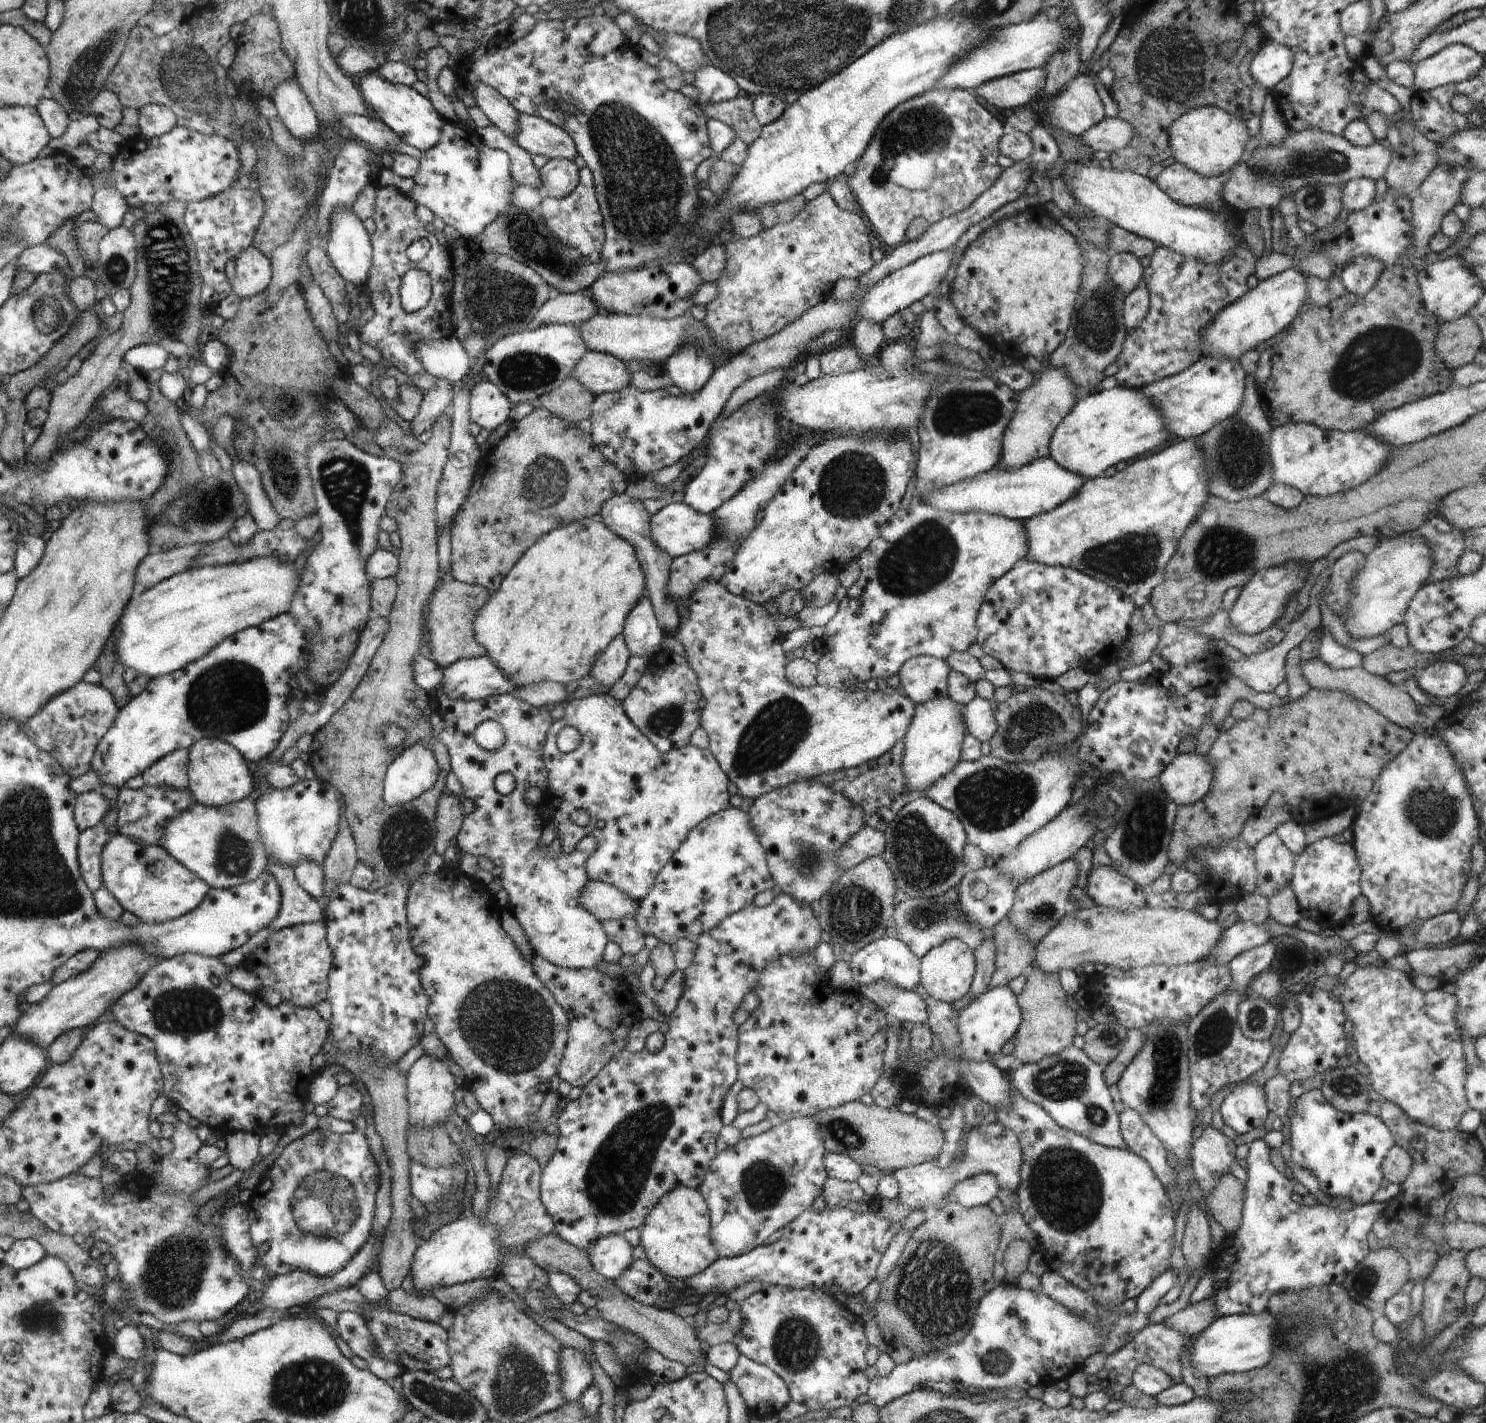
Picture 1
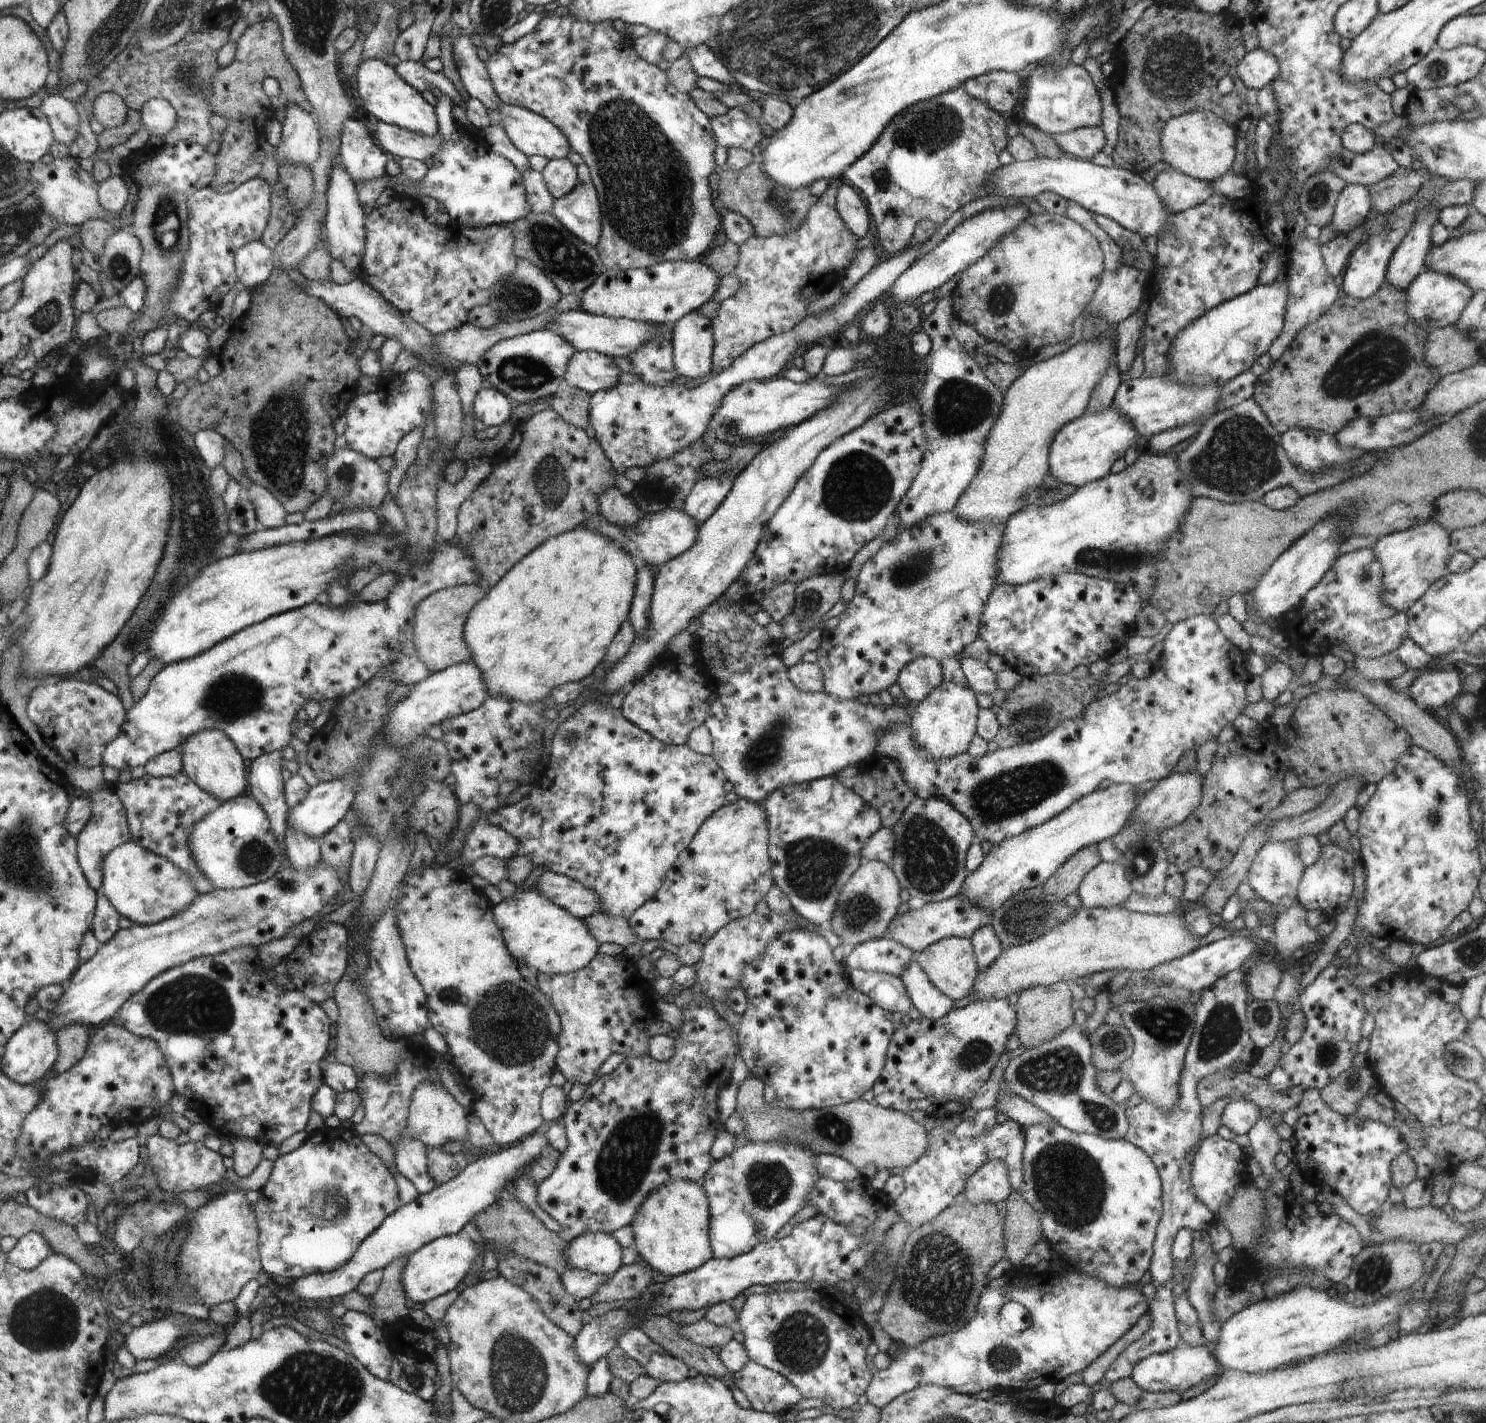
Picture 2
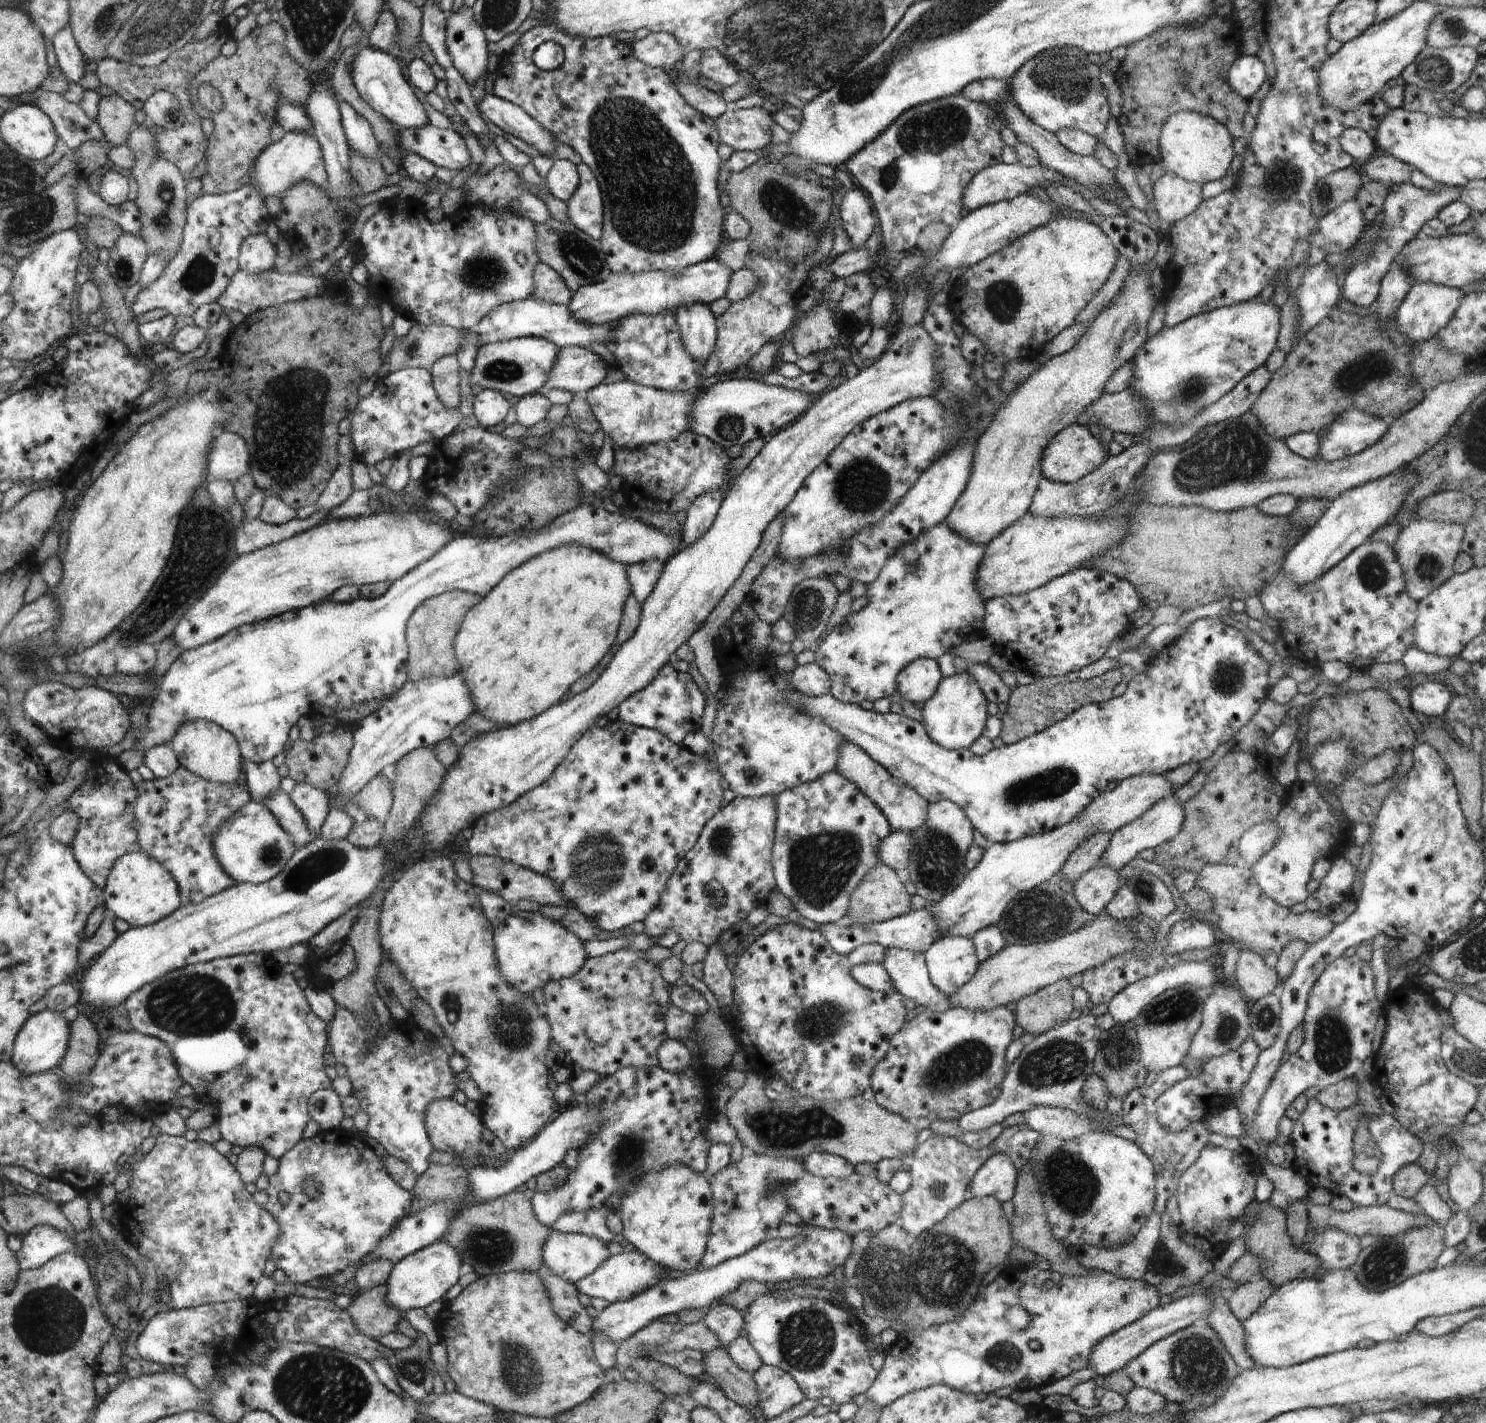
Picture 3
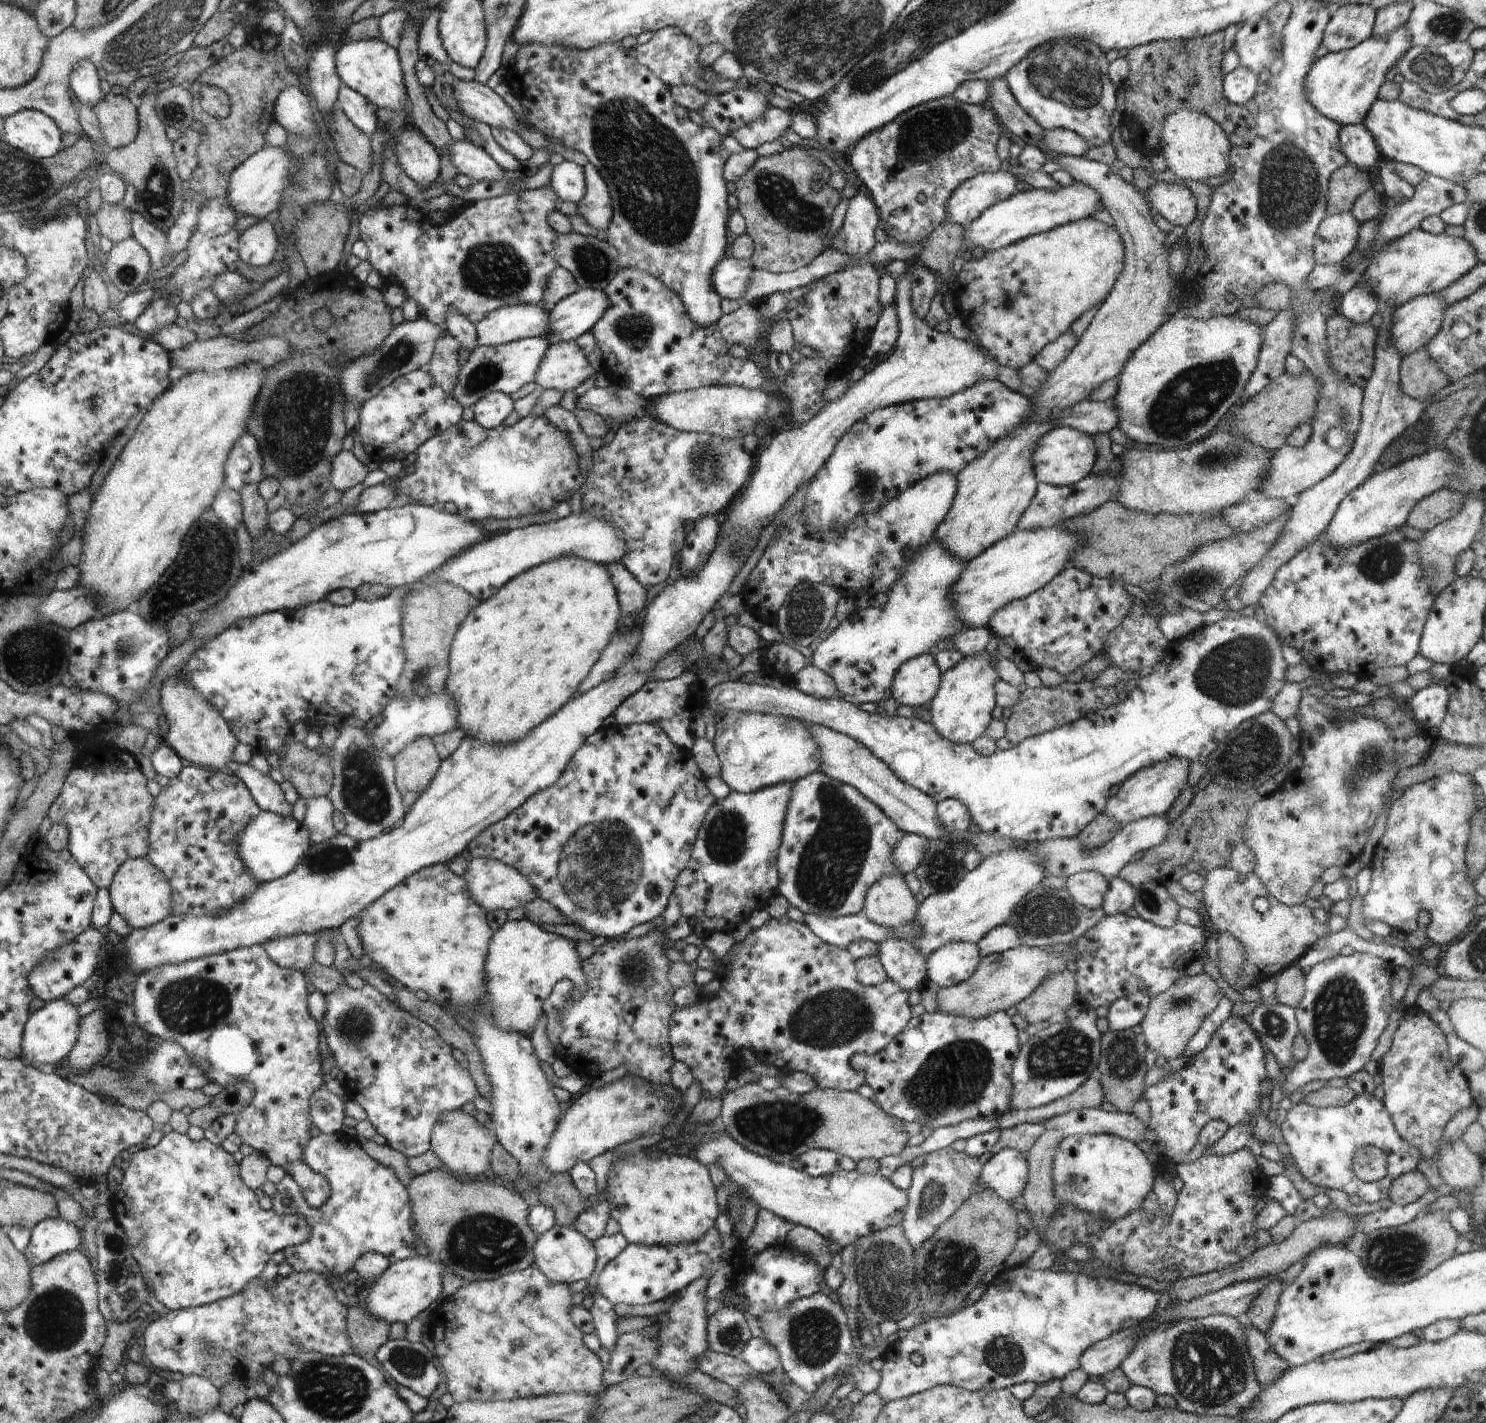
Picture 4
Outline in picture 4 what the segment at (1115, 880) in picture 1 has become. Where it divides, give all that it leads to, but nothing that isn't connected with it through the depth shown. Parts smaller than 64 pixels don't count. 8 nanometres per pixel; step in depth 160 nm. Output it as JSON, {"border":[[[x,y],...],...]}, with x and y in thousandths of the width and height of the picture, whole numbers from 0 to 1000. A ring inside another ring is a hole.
{"border":[[[727,612],[717,618],[717,624],[725,635],[734,639],[738,639],[742,636],[746,618],[740,613]]]}

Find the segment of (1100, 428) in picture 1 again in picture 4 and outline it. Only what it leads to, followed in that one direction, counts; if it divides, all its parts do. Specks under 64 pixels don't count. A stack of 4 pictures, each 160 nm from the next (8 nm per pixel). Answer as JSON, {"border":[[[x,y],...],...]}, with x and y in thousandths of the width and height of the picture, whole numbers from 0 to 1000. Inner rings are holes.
{"border":[[[709,300],[699,307],[694,319],[694,325],[699,340],[719,342],[735,332],[738,325],[736,308],[720,300]]]}

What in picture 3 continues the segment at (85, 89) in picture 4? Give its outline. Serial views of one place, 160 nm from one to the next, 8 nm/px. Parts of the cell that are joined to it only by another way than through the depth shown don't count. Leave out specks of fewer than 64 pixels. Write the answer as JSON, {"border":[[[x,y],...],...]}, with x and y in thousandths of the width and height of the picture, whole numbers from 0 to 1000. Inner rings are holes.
{"border":[[[47,19],[40,22],[36,28],[36,33],[38,39],[38,45],[46,58],[52,59],[58,51],[58,44],[55,36],[50,28]]]}

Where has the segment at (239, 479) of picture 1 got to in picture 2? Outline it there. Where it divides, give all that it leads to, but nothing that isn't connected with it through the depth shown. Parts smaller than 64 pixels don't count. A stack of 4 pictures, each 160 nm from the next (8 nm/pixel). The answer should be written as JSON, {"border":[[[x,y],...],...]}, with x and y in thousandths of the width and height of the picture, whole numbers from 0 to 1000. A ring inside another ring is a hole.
{"border":[[[170,339],[168,343],[164,343],[163,345],[163,349],[168,351],[172,356],[176,371],[186,372],[192,368],[193,360],[181,344]]]}

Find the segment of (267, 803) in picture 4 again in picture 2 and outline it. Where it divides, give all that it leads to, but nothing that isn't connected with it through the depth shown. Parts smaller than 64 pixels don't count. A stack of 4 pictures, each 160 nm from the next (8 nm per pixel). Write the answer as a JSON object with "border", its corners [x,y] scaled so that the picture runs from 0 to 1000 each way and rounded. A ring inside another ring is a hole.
{"border":[[[193,579],[192,600],[198,610],[206,611],[212,609],[216,604],[216,590]]]}

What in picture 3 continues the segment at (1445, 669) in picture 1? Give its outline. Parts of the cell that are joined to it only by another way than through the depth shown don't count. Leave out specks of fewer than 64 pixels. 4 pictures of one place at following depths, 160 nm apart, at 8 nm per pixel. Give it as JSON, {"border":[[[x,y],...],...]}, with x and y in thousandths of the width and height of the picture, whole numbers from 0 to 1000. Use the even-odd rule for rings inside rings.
{"border":[[[963,479],[950,482],[950,498],[958,505],[971,505],[978,491],[974,482],[970,479]]]}

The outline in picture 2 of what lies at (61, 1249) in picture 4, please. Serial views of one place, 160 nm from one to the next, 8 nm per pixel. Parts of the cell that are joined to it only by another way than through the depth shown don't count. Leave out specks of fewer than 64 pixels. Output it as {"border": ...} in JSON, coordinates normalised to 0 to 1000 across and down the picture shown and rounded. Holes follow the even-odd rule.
{"border":[[[22,865],[16,868],[5,881],[5,888],[16,892],[20,892],[26,890],[35,881],[35,876],[32,874],[32,871],[30,871],[28,867]]]}

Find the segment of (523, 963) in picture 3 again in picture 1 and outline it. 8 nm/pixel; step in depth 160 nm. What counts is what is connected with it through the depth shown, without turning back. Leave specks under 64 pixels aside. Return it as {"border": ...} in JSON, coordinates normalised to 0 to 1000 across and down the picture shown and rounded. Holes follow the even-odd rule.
{"border":[[[297,484],[291,486],[289,488],[290,511],[291,517],[301,525],[304,541],[311,552],[311,559],[316,561],[319,564],[319,570],[312,576],[312,583],[309,585],[307,595],[313,599],[319,601],[326,600],[332,605],[332,607],[338,609],[337,621],[341,627],[341,639],[349,647],[355,658],[359,670],[366,673],[366,675],[378,680],[398,681],[401,680],[405,675],[408,666],[409,658],[403,647],[398,641],[390,634],[392,623],[396,620],[394,600],[388,597],[384,600],[378,599],[373,604],[367,602],[367,595],[362,597],[361,592],[365,587],[362,583],[362,575],[359,566],[354,565],[353,557],[355,554],[361,552],[365,555],[368,552],[369,542],[366,535],[366,526],[367,523],[367,514],[371,512],[371,505],[367,499],[366,506],[366,497],[361,497],[355,493],[350,492],[345,486],[339,487],[330,491],[313,493],[306,491],[299,488]],[[326,506],[334,506],[338,510],[340,521],[336,527],[328,528],[323,526],[319,520],[319,512]],[[338,543],[343,543],[347,547],[347,553],[342,559],[337,559],[332,554],[332,547]]]}

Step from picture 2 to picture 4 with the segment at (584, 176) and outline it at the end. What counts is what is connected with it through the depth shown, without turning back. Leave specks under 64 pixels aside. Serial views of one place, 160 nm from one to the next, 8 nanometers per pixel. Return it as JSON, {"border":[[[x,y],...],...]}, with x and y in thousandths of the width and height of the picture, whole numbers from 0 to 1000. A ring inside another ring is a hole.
{"border":[[[396,114],[392,117],[394,136],[388,143],[390,150],[401,162],[408,162],[413,154],[413,145],[408,128],[400,117]]]}

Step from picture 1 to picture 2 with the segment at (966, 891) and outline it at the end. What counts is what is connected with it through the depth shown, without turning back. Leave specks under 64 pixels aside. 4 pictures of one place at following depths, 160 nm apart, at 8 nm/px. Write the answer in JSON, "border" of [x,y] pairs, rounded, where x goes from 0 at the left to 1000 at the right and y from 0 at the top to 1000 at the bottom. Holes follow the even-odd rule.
{"border":[[[646,627],[638,632],[624,634],[618,639],[612,639],[606,643],[604,642],[598,649],[596,658],[612,666],[616,670],[634,660],[639,658],[653,660],[658,652],[666,649],[667,642],[666,640],[651,635]]]}

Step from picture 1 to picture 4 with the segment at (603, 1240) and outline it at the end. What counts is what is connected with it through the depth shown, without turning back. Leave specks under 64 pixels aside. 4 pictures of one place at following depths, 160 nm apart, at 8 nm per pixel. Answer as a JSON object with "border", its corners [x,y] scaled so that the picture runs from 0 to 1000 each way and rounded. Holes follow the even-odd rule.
{"border":[[[373,861],[366,868],[361,869],[359,874],[359,890],[362,890],[368,897],[374,902],[383,904],[388,900],[395,900],[400,891],[402,880],[399,872],[389,866],[386,862]]]}

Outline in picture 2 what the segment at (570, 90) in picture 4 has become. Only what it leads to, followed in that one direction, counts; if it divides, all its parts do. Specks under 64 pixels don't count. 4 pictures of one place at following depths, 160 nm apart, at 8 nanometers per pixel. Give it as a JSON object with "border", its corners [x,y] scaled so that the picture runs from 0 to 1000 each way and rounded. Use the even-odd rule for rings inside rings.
{"border":[[[384,11],[364,13],[357,24],[349,27],[347,30],[339,32],[330,39],[328,48],[334,66],[338,72],[334,74],[337,89],[347,104],[354,108],[356,111],[363,109],[369,112],[381,111],[382,107],[386,105],[396,117],[398,126],[401,126],[401,132],[404,132],[404,141],[406,141],[406,169],[403,169],[401,173],[406,188],[434,189],[446,183],[467,183],[468,180],[472,181],[472,178],[479,173],[482,163],[485,160],[485,152],[479,145],[480,136],[478,136],[476,131],[476,124],[480,119],[480,104],[482,104],[481,92],[480,89],[478,89],[477,82],[470,76],[464,65],[455,63],[443,46],[439,46],[432,41],[427,34],[425,34],[425,31],[413,21],[410,15],[396,16],[390,15]],[[470,219],[464,219],[452,229],[454,255],[462,266],[471,266],[480,257],[480,228]]]}

